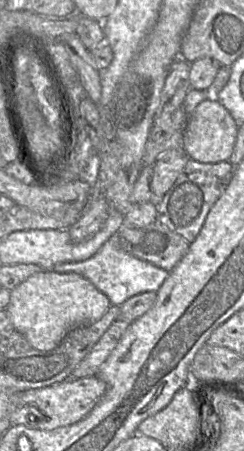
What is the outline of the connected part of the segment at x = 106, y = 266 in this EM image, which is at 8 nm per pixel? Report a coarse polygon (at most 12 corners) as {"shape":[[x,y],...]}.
{"shape":[[118,232],[91,258],[49,270],[82,275],[121,305],[169,273],[124,251]]}

